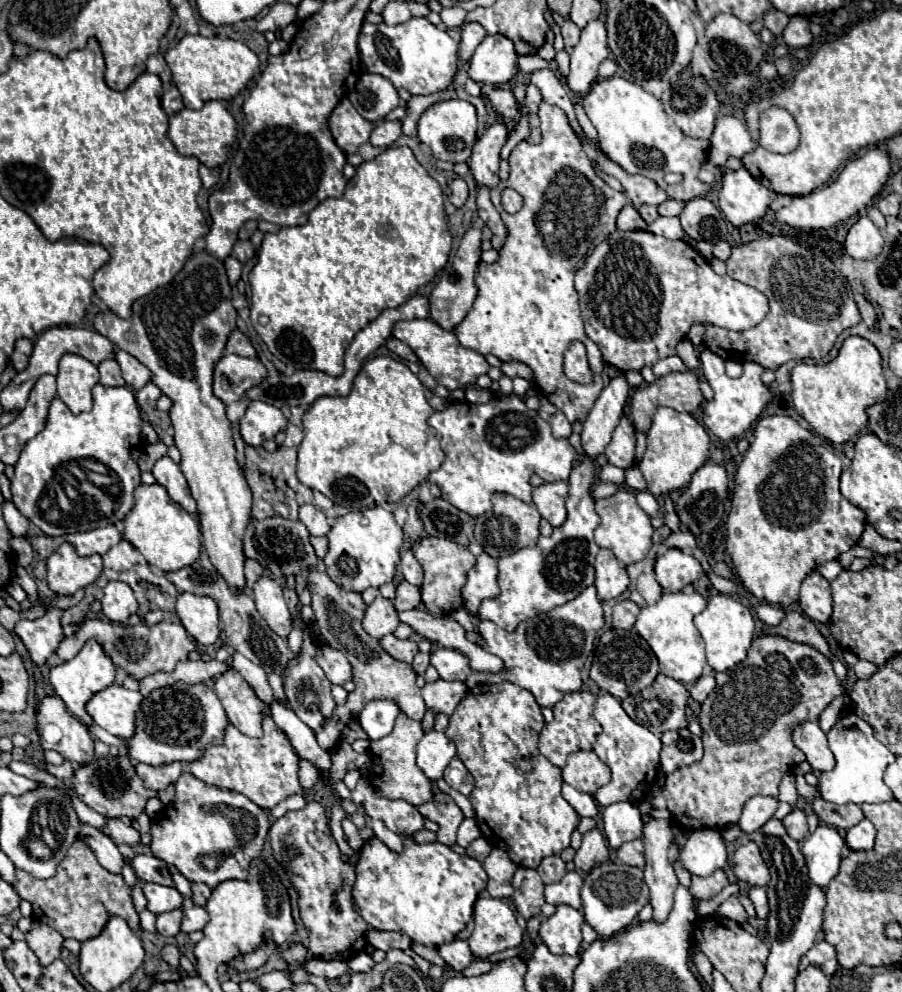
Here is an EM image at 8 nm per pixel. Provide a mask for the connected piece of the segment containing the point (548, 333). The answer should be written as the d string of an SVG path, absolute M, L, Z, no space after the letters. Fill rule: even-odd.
M544 99L540 101L538 107L538 117L540 117L540 131L542 131L542 141L540 143L530 143L530 141L520 141L512 153L510 153L510 177L496 185L490 191L492 203L496 211L500 213L502 221L506 223L508 237L504 245L498 251L498 261L496 263L480 263L478 275L476 275L476 285L478 285L478 297L474 301L472 311L464 317L464 321L456 327L458 333L454 331L444 331L430 319L412 319L412 321L398 321L394 325L392 335L400 339L402 343L408 343L412 351L418 355L418 359L424 363L424 367L430 371L432 377L436 377L442 385L446 385L450 391L458 389L460 385L474 385L476 377L488 371L488 363L482 355L496 355L500 361L520 361L532 369L534 385L548 397L552 405L556 405L570 423L584 423L594 401L598 399L602 387L604 387L604 363L600 357L600 349L594 341L588 339L584 333L584 321L580 317L580 307L578 307L578 297L574 289L574 275L580 265L584 265L588 253L600 241L606 241L610 233L616 229L616 217L620 209L628 203L626 195L620 191L614 191L608 187L592 169L592 163L588 161L588 155L582 149L582 143L578 141L576 133L568 125L568 117L556 109L556 105L548 105ZM512 187L516 189L524 205L518 213L508 215L502 205L500 205L500 193ZM572 341L582 341L588 349L588 363L594 373L594 383L592 385L580 385L572 383L566 379L562 373L562 359Z

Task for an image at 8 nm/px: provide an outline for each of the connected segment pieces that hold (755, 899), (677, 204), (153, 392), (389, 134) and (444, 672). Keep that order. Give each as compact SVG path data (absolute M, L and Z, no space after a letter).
M752 885L752 887L748 887L748 897L752 899L752 903L754 903L754 907L756 907L758 917L760 917L760 919L766 919L766 915L768 915L766 891L764 891L762 887L758 887L758 885Z
M666 199L660 207L658 207L658 213L664 215L664 217L676 217L682 213L682 207L684 203L682 201L674 201L674 199Z
M150 381L142 389L136 391L136 401L144 413L152 413L156 409L156 401L160 395L162 395L162 391Z
M380 121L374 125L370 143L378 147L392 145L402 135L402 121Z
M438 647L432 655L430 655L430 663L436 667L436 671L440 673L440 679L444 681L466 681L468 675L472 673L470 661L464 653L460 653L458 649L446 649L446 647Z

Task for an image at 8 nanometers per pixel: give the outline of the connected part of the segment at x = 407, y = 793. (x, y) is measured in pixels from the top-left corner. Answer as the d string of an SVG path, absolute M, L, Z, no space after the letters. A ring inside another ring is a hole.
M404 713L398 715L396 725L390 735L370 741L370 755L372 755L372 789L378 797L388 797L388 799L404 799L412 805L422 805L432 797L432 781L424 777L424 773L416 765L416 745L420 737L424 735L422 725L418 721L412 721L410 717L404 717Z

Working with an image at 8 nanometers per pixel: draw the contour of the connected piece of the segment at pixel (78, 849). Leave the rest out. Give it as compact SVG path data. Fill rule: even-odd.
M76 839L72 843L66 857L60 861L54 877L34 879L32 875L20 869L16 869L16 875L18 875L16 891L22 899L32 903L34 919L50 925L64 937L74 937L80 943L98 937L104 925L108 923L108 917L114 915L126 919L126 923L134 931L140 931L140 917L132 903L132 889L124 883L122 875L114 875L100 865L90 847L82 839Z

